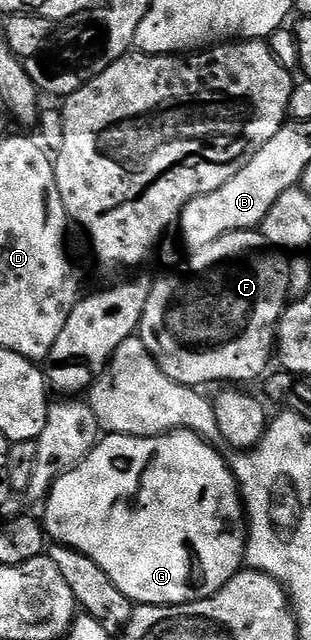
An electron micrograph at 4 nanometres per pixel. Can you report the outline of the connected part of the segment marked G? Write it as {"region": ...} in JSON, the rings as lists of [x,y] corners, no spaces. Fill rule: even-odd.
{"region":[[[179,428],[176,432],[162,432],[159,436],[115,436],[106,435],[98,439],[97,444],[85,459],[77,463],[77,467],[63,473],[53,484],[47,499],[44,501],[45,516],[43,527],[50,537],[58,544],[66,544],[83,554],[87,554],[127,594],[134,605],[142,604],[190,604],[196,600],[206,600],[215,595],[220,588],[227,586],[235,574],[242,571],[245,564],[245,542],[247,539],[247,517],[245,505],[241,503],[241,491],[237,489],[237,480],[228,459],[224,460],[213,449],[214,445],[188,428]]]}

